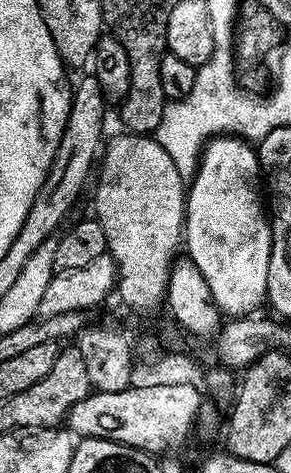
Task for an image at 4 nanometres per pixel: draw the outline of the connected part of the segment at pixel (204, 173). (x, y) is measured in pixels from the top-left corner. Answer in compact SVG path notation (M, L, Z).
M234 136L212 138L203 147L185 201L186 257L197 264L201 276L205 276L209 292L213 292L213 300L224 315L254 315L258 311L255 309L267 302L271 259L271 224L261 193L261 167L256 147Z

